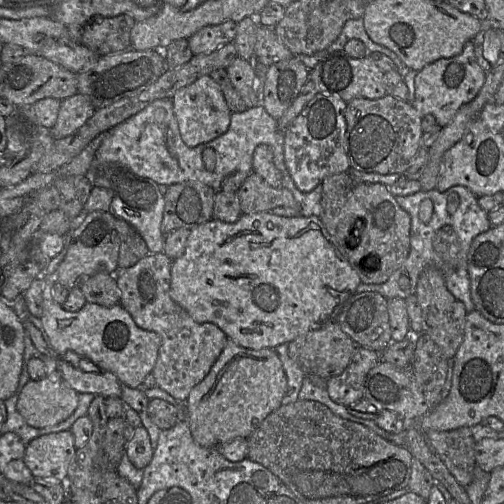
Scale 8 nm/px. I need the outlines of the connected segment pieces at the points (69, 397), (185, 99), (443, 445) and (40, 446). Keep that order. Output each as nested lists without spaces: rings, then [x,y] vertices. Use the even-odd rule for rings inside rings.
[[[45,377],[27,382],[19,395],[17,410],[28,425],[45,428],[69,418],[78,402],[79,393],[64,380],[52,381]]]
[[[210,75],[201,76],[188,86],[179,89],[172,97],[172,101],[181,138],[188,147],[210,142],[229,128],[232,111],[218,84]]]
[[[471,427],[449,431],[431,430],[426,433],[429,442],[455,480],[463,487],[474,479],[476,468],[475,445]]]
[[[71,431],[45,434],[26,445],[24,462],[34,478],[54,479],[66,483],[76,450]]]

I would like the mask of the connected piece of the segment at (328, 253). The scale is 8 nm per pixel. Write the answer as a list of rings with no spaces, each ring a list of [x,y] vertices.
[[[263,211],[241,214],[235,222],[223,222],[212,218],[190,230],[185,251],[178,258],[173,259],[171,263],[169,295],[195,321],[199,323],[209,322],[217,325],[226,334],[228,340],[247,349],[274,349],[279,345],[288,344],[309,331],[336,322],[343,306],[347,300],[356,294],[356,289],[361,283],[360,277],[351,267],[335,239],[328,233],[320,217],[315,215],[282,217],[269,211]]]

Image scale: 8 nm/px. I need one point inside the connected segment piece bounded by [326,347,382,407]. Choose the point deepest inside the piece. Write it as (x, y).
(346, 388)

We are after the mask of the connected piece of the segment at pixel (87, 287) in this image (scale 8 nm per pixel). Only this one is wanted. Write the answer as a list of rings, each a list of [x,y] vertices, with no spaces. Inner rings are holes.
[[[99,272],[83,281],[79,288],[88,303],[105,307],[120,304],[121,293],[114,274]]]

